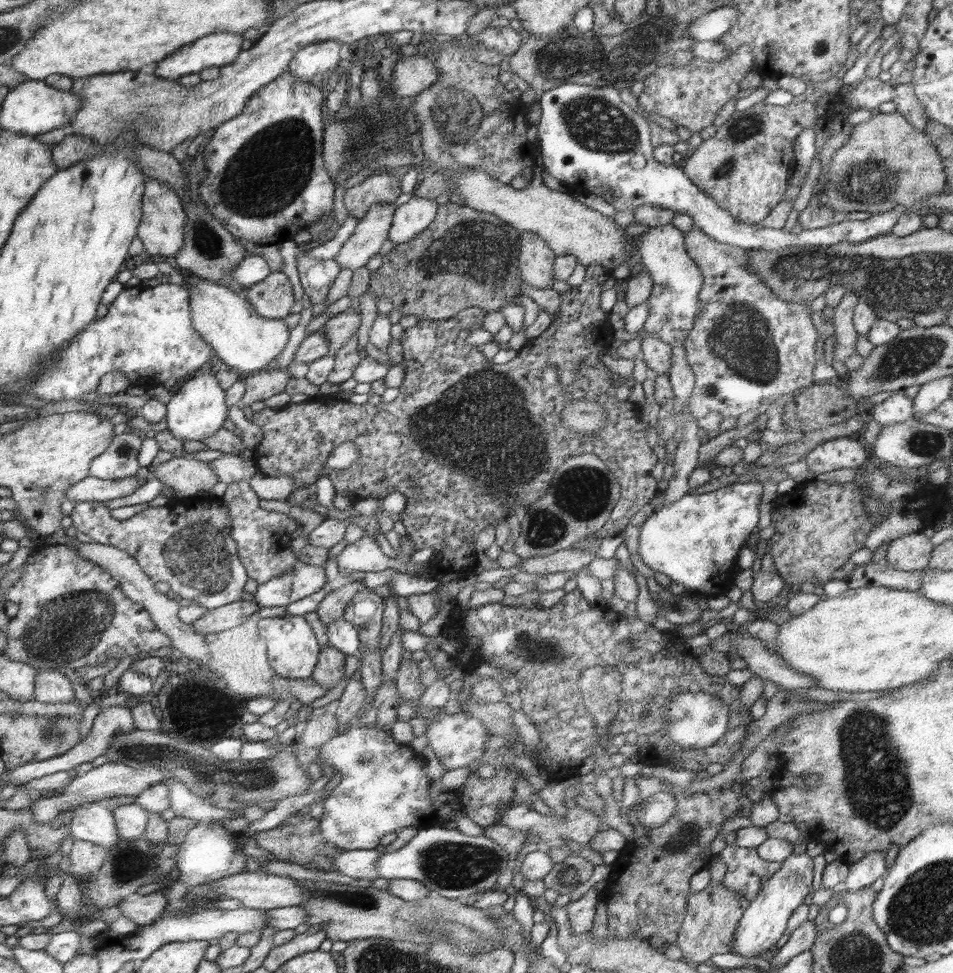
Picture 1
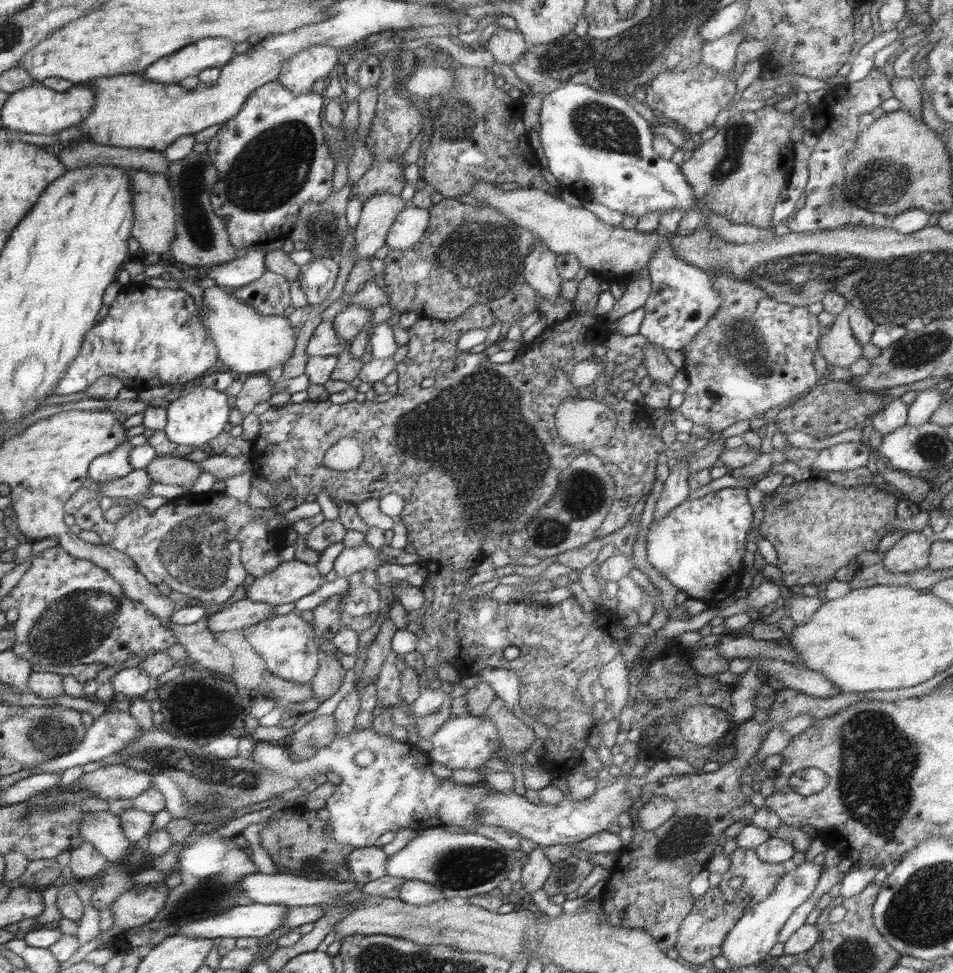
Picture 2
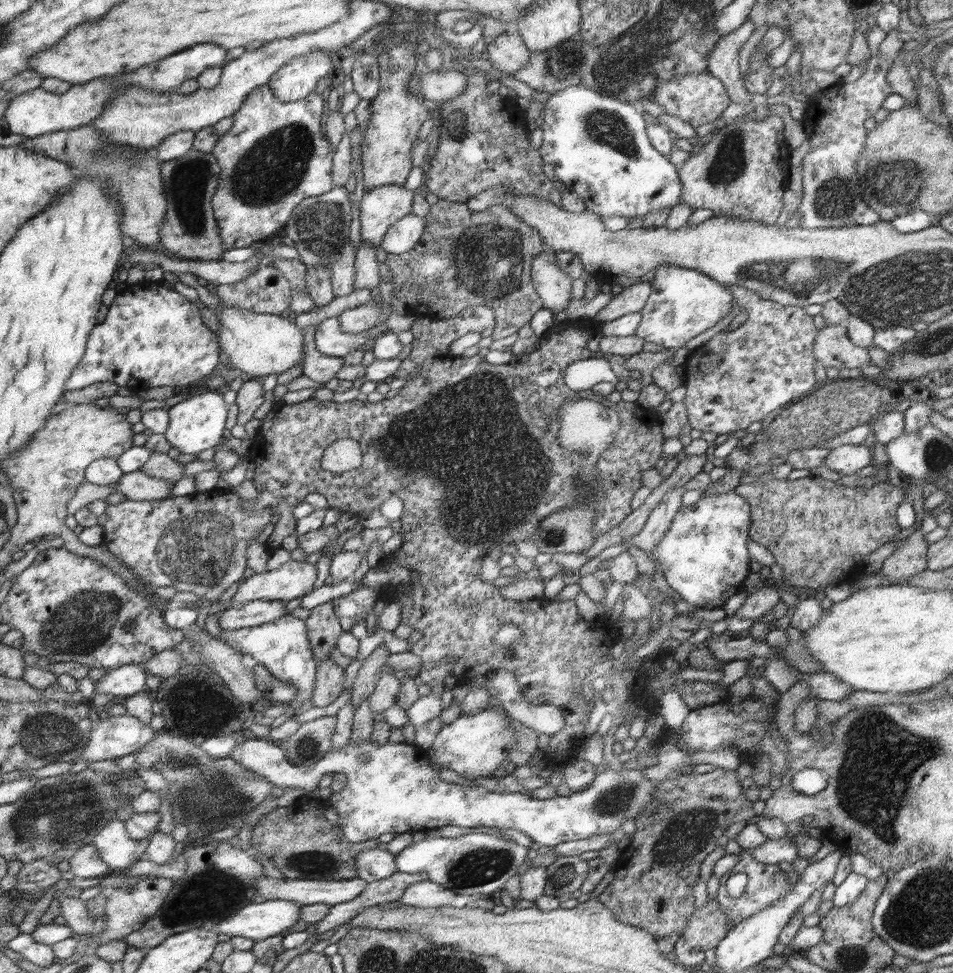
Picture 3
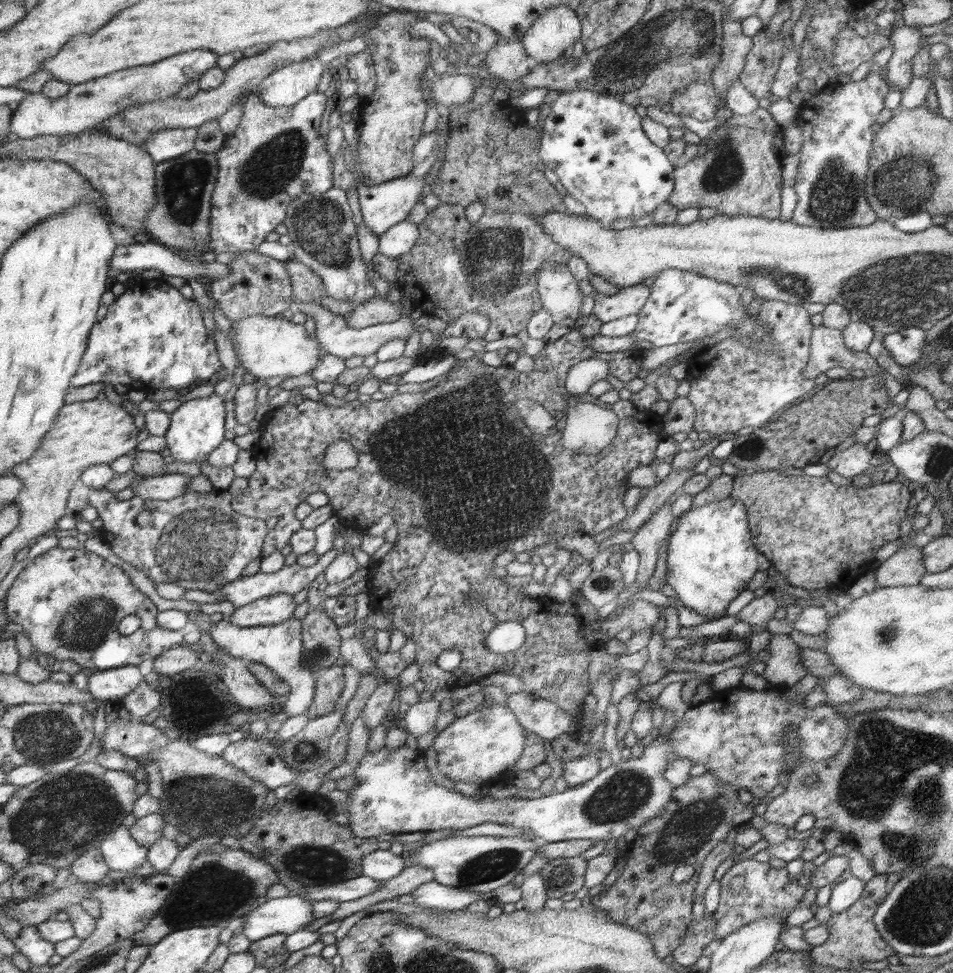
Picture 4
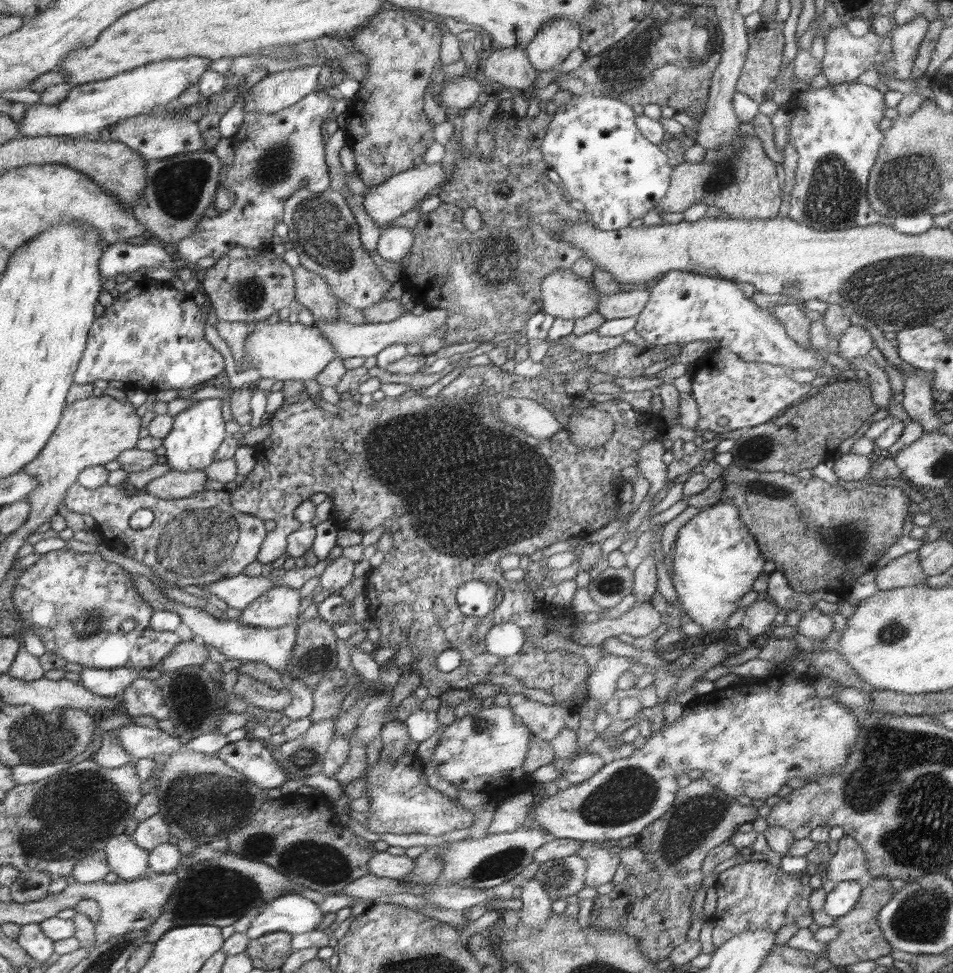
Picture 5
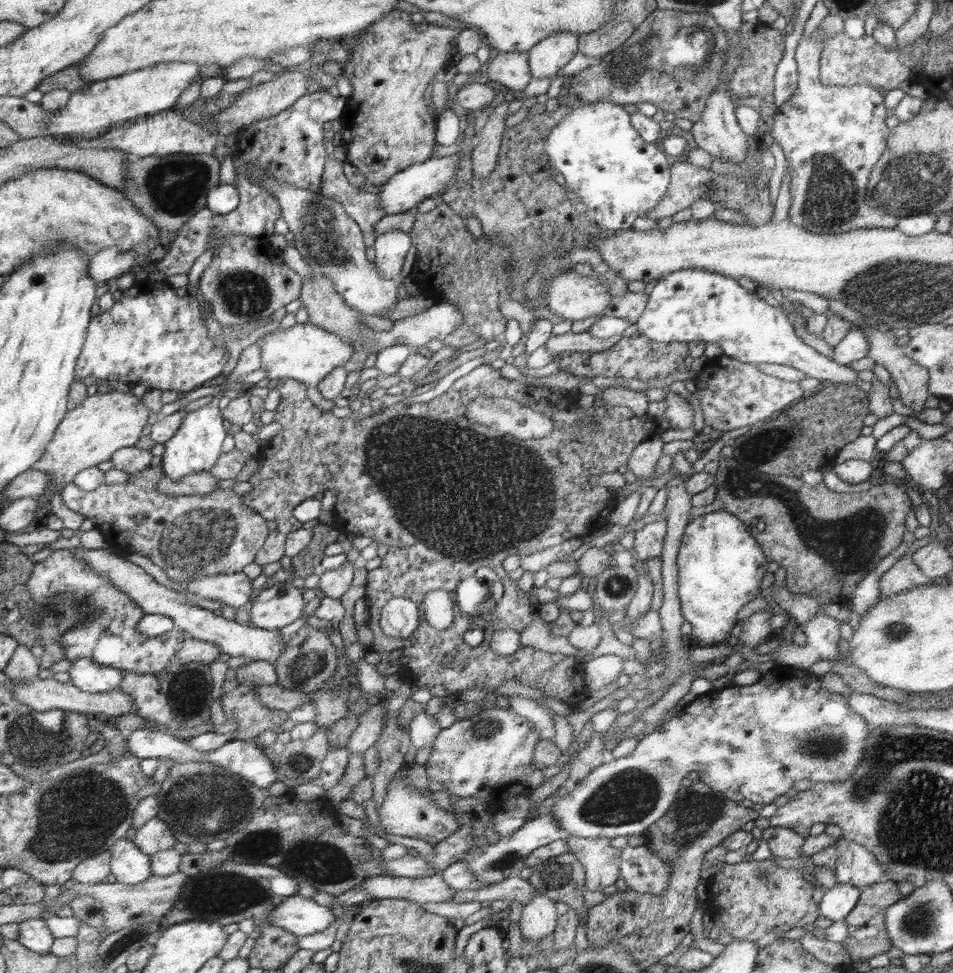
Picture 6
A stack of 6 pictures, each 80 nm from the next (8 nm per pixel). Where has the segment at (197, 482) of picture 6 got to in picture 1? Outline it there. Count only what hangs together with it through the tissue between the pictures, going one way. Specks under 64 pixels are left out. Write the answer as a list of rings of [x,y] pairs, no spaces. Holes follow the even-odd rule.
[[[92,474],[85,481],[77,482],[66,491],[66,500],[70,502],[106,502],[117,498],[131,496],[142,485],[136,475],[120,480],[102,480]]]

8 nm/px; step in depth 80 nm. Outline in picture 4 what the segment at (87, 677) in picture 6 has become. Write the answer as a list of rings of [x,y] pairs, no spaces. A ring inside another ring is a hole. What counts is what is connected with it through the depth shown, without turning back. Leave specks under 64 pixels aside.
[[[122,666],[119,669],[93,670],[88,677],[88,692],[98,702],[124,698],[143,681],[138,666]]]

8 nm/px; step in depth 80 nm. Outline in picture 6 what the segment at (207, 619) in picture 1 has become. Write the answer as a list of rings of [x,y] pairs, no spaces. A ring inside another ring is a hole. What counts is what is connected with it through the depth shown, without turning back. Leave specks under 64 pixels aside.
[[[287,579],[258,594],[248,609],[250,625],[263,630],[277,630],[304,616],[303,590]]]

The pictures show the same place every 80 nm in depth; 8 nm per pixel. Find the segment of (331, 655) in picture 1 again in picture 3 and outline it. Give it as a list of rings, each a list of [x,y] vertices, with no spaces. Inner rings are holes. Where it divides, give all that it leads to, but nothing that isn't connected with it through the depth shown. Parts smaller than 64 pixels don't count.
[[[327,658],[318,663],[311,698],[312,706],[328,706],[338,698],[338,695],[345,688],[344,670],[332,658]]]

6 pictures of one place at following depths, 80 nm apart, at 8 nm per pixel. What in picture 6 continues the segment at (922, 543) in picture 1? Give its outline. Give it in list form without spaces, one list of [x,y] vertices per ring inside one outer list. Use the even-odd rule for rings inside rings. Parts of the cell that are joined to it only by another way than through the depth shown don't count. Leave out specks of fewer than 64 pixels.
[[[911,557],[898,560],[878,581],[883,597],[898,594],[904,590],[910,590],[916,586],[932,585],[933,580],[922,573]]]

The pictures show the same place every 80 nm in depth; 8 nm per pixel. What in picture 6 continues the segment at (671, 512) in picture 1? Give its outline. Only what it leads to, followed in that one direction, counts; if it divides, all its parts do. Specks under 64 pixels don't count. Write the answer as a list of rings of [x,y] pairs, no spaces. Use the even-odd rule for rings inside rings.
[[[715,511],[692,519],[682,535],[677,555],[678,594],[683,617],[692,625],[691,638],[698,644],[713,646],[724,643],[731,634],[736,633],[739,625],[736,618],[740,608],[756,597],[765,595],[760,588],[760,581],[767,574],[768,565],[768,558],[758,542],[734,515]]]

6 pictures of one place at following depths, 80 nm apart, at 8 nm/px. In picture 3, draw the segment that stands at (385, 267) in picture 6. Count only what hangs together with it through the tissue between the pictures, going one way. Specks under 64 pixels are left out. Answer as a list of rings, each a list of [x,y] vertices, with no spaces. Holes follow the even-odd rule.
[[[407,214],[388,229],[381,242],[382,250],[387,254],[402,254],[412,250],[421,242],[425,224],[426,217]]]

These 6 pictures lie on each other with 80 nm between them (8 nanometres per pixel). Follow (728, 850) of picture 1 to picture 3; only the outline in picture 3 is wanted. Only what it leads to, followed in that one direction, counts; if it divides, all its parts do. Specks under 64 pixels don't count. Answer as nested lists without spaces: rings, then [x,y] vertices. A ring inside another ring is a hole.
[[[743,849],[738,855],[743,855],[740,861],[719,879],[720,889],[717,896],[719,907],[727,914],[727,921],[732,927],[742,922],[745,918],[750,918],[757,912],[772,906],[779,898],[786,896],[793,887],[791,883],[793,878],[789,876],[789,872],[780,869],[778,865],[767,865],[758,862],[751,855],[750,849]],[[738,872],[746,874],[747,885],[739,898],[732,898],[726,893],[725,884],[730,875],[738,874]]]

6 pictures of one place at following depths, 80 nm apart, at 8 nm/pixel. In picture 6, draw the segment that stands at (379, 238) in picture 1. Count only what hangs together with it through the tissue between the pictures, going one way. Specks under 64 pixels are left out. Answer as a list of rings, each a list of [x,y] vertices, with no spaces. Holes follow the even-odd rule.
[[[460,153],[444,156],[444,158],[430,158],[429,162],[410,166],[402,170],[401,173],[395,174],[382,185],[382,191],[378,193],[380,195],[379,207],[384,210],[385,215],[406,213],[411,208],[416,207],[418,202],[426,200],[426,197],[438,197],[455,179],[454,174],[460,167],[460,159],[462,159]]]

